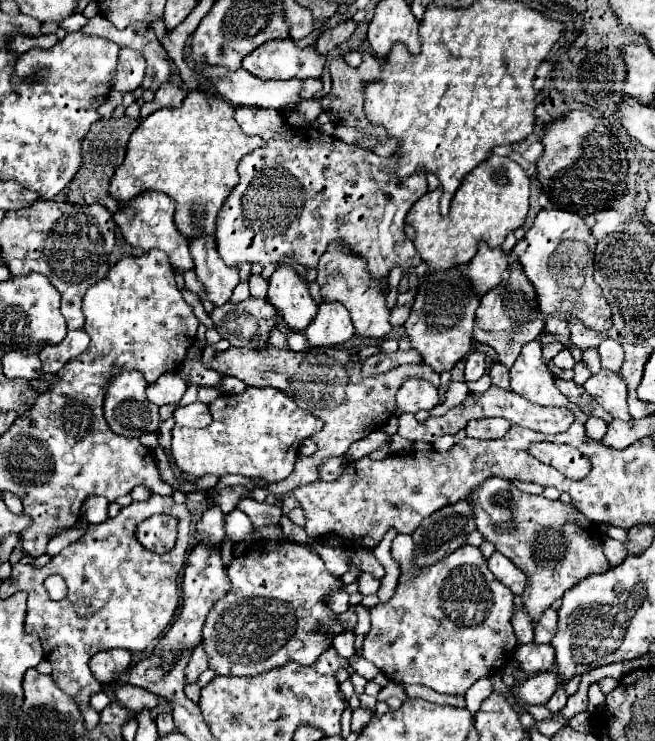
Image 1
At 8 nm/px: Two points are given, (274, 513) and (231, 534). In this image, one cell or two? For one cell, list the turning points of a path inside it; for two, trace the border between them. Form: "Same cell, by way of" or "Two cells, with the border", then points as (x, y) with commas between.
Two cells, with the border (237, 507), (242, 512), (244, 512), (244, 514), (248, 515), (248, 518), (250, 518), (250, 520), (252, 521), (253, 527), (255, 529)

